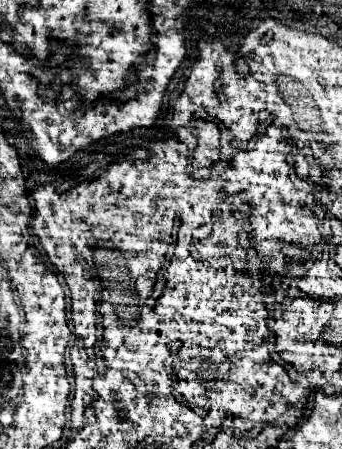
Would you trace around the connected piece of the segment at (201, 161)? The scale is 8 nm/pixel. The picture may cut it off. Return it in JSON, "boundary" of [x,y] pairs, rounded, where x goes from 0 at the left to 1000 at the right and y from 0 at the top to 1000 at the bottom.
{"boundary":[[[591,265],[570,267],[570,285],[579,292],[579,325],[567,336],[570,341],[564,341],[567,354],[558,356],[558,367],[570,376],[614,372],[643,356],[646,296],[632,274],[605,272]]]}

